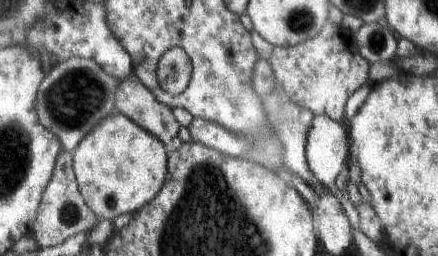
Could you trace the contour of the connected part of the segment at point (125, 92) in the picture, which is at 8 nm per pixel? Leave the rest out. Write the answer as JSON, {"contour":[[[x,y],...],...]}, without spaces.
{"contour":[[[135,73],[119,83],[114,108],[115,112],[129,117],[150,135],[156,136],[166,148],[181,128],[172,108],[160,103]]]}

